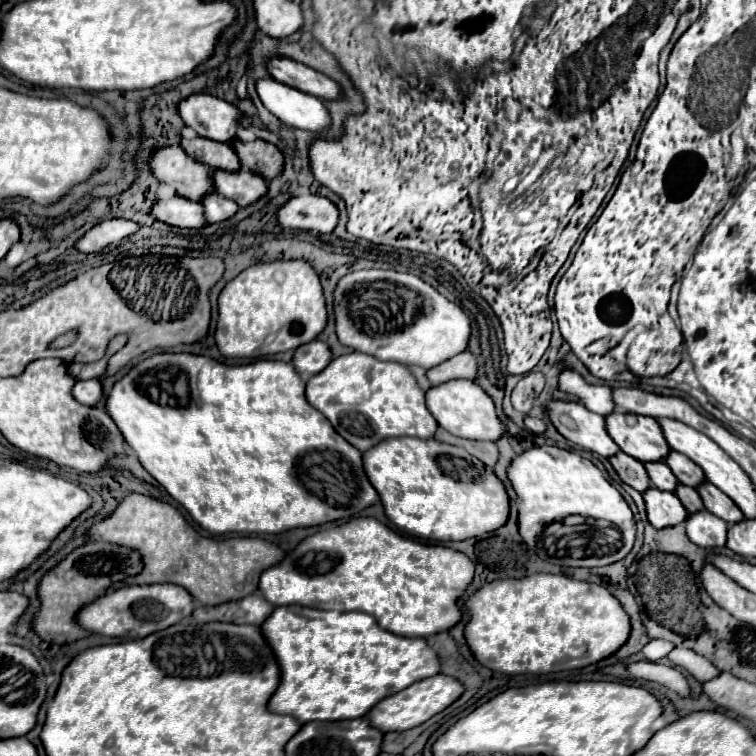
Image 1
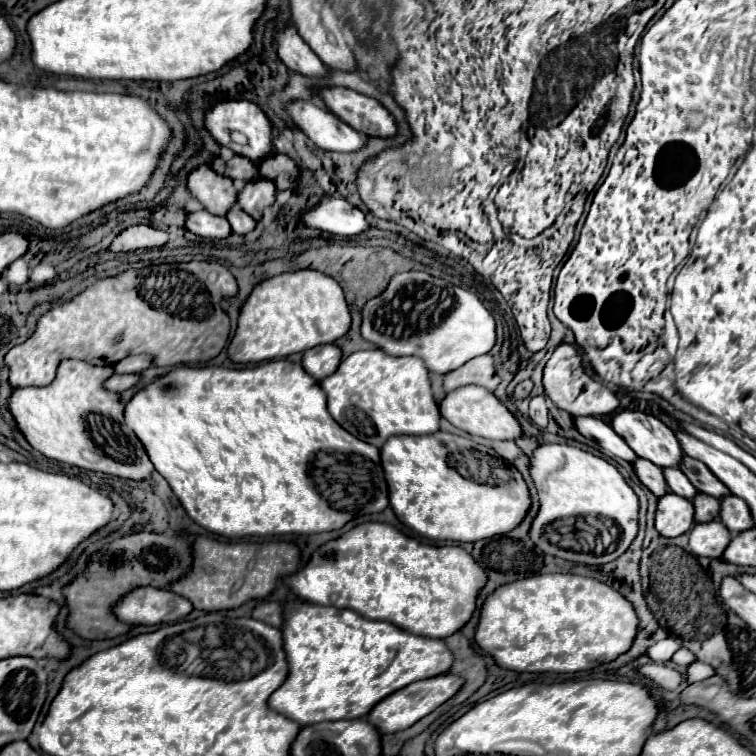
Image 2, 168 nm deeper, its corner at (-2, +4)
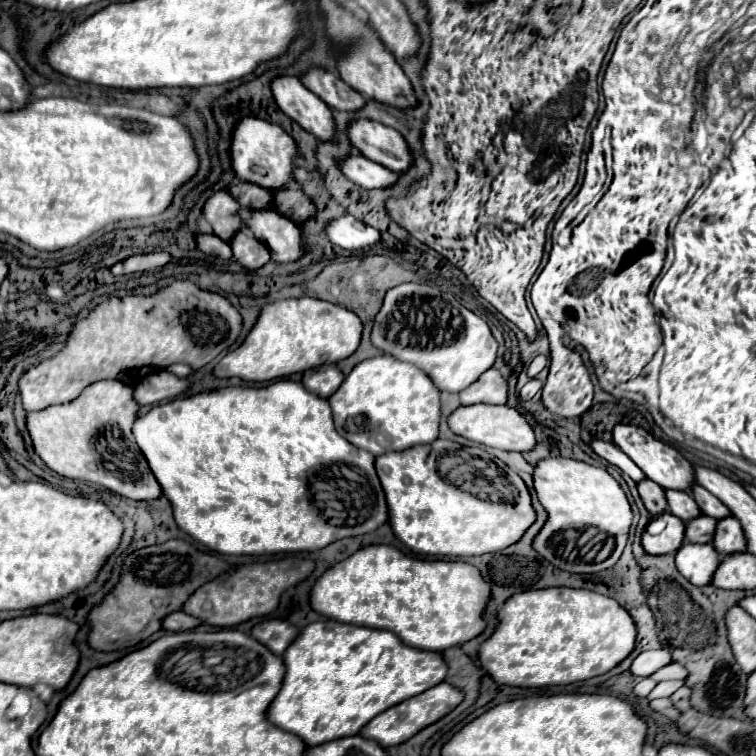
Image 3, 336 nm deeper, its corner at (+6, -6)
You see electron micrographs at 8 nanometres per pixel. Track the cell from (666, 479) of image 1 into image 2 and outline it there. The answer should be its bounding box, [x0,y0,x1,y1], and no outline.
[662,468,696,500]

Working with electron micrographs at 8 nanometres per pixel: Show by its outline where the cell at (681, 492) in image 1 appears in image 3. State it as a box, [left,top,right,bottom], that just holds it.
[686,516,716,544]

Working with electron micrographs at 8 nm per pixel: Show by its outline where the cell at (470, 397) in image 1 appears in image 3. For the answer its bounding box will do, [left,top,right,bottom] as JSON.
[448,404,536,452]

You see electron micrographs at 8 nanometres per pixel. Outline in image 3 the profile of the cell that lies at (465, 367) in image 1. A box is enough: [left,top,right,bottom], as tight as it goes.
[460,368,508,404]

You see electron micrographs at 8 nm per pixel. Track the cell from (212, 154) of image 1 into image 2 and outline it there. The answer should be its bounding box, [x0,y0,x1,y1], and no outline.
[212,156,258,180]

